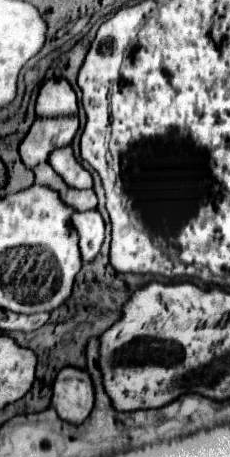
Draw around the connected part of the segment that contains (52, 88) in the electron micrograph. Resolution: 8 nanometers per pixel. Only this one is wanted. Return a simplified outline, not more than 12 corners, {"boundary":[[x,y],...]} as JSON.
{"boundary":[[66,78],[44,80],[38,116],[78,114],[76,92]]}

